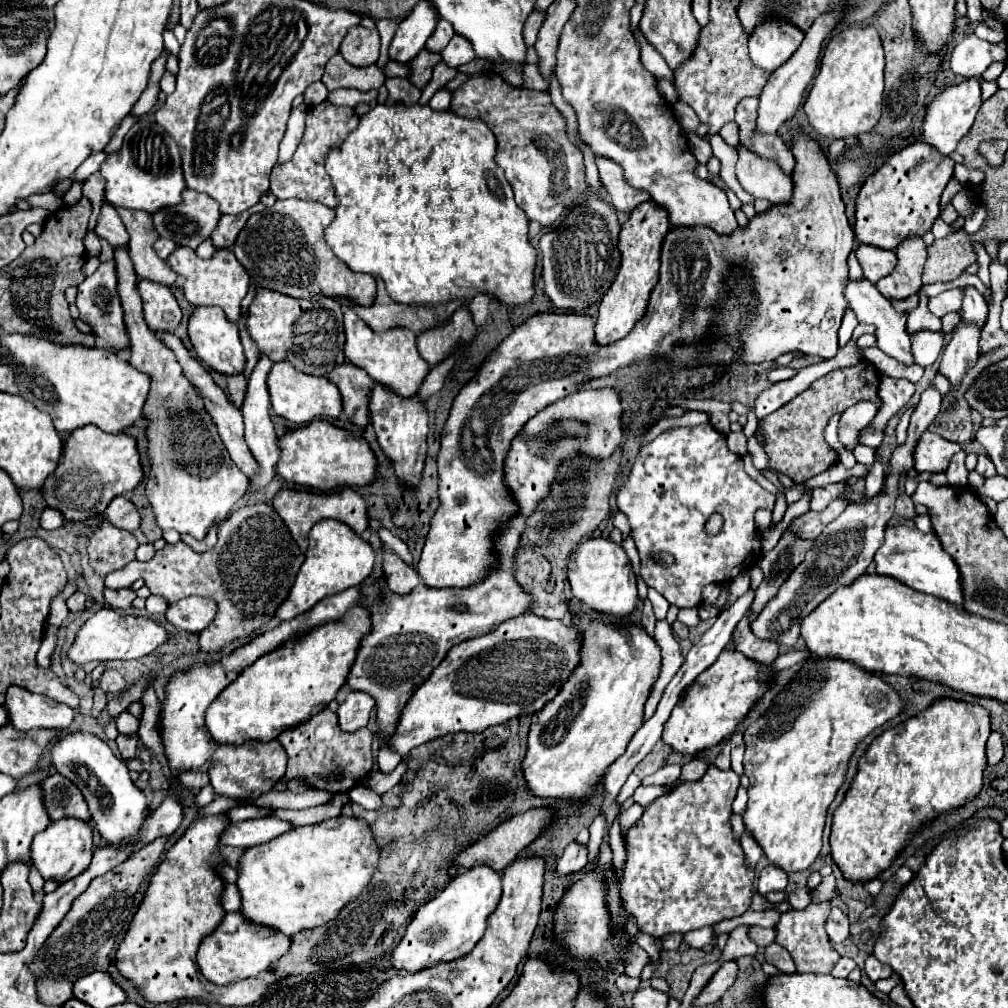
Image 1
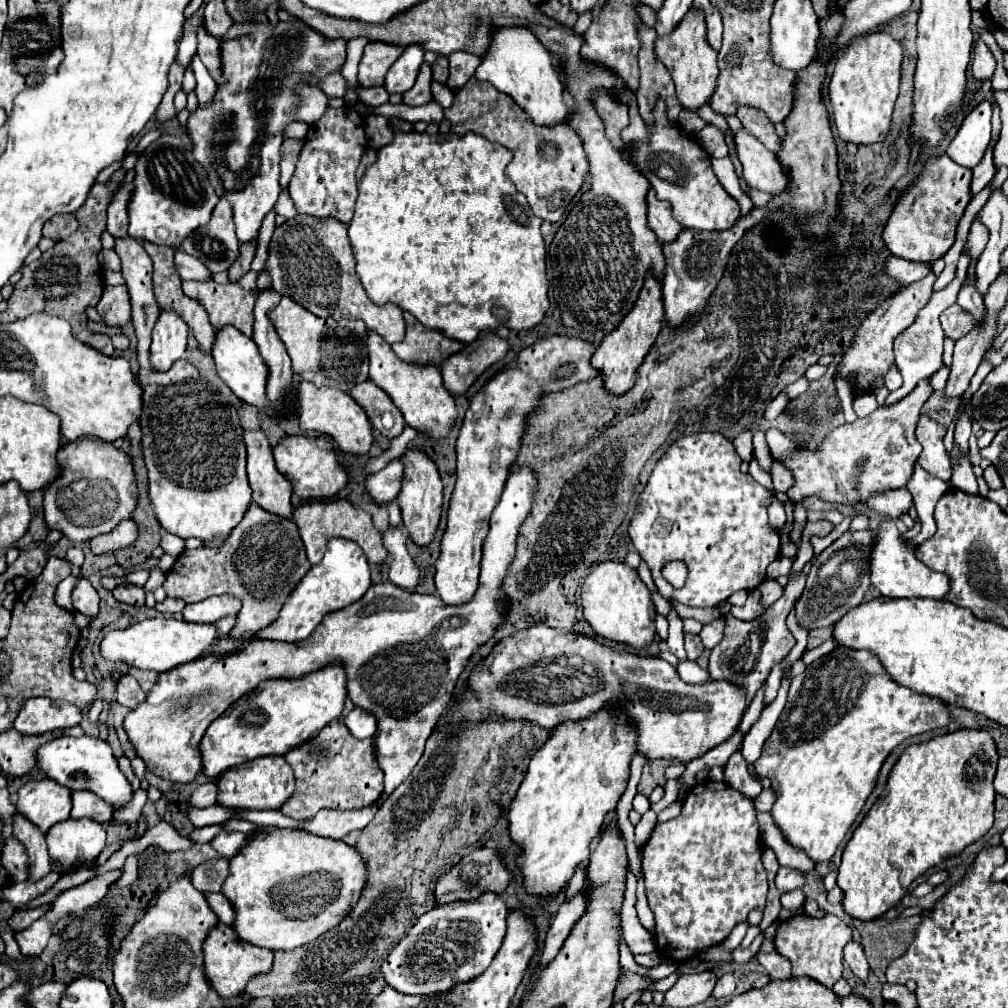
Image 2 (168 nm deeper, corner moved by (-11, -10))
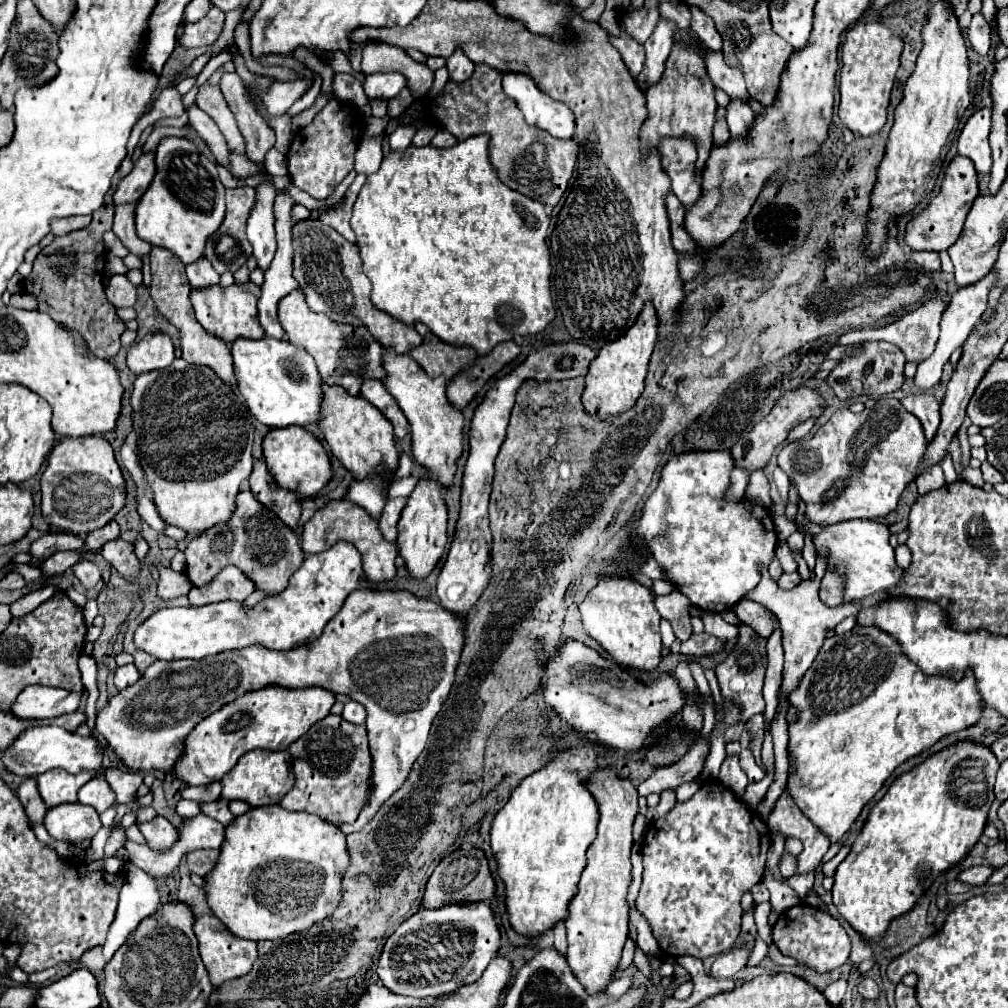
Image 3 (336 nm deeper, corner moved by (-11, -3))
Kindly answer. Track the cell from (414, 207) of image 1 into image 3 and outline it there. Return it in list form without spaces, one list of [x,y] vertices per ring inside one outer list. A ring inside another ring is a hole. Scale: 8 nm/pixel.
[[[479,135],[465,139],[457,143],[451,149],[435,149],[431,145],[427,147],[409,147],[405,153],[395,153],[391,151],[383,163],[381,169],[373,175],[367,177],[367,183],[363,185],[359,199],[353,205],[353,217],[351,217],[351,227],[357,235],[357,247],[359,255],[363,259],[363,273],[371,279],[373,291],[371,291],[371,303],[379,311],[387,311],[391,317],[405,325],[415,325],[421,321],[427,325],[441,341],[457,347],[473,347],[477,355],[487,355],[497,343],[503,341],[513,341],[515,335],[537,335],[547,329],[547,325],[555,319],[555,307],[551,299],[551,263],[549,263],[549,249],[547,249],[547,227],[549,227],[549,217],[545,213],[545,207],[539,201],[533,201],[521,193],[511,191],[497,179],[497,171],[489,163],[487,155],[487,143],[489,135]]]

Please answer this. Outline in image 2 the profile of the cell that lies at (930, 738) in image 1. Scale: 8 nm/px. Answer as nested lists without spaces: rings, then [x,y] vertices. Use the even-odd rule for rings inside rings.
[[[957,730],[905,748],[891,768],[881,796],[867,812],[863,822],[855,828],[843,850],[837,884],[845,892],[843,908],[849,916],[873,920],[885,914],[907,894],[909,884],[917,876],[945,858],[959,854],[967,844],[979,840],[993,826],[993,776],[997,758],[995,740],[985,730]]]

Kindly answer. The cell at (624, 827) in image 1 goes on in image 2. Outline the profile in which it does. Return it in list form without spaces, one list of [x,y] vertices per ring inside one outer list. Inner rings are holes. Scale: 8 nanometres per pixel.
[[[627,866],[627,874],[625,874],[625,898],[623,898],[623,906],[621,906],[621,928],[623,928],[623,938],[627,942],[627,946],[631,948],[633,954],[647,954],[655,950],[655,940],[653,934],[647,932],[635,912],[635,888],[637,888],[637,878],[631,870],[631,866]]]

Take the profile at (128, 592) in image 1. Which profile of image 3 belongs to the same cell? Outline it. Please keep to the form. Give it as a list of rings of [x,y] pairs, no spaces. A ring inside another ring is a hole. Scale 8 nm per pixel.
[[[113,539],[101,547],[101,555],[127,579],[135,581],[139,573],[139,561],[133,553],[133,543],[125,539]]]

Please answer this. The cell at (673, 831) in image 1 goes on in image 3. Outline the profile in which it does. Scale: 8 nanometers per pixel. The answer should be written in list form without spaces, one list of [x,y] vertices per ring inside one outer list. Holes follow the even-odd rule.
[[[711,779],[711,781],[705,781],[703,783],[703,789],[699,789],[691,799],[687,799],[685,803],[677,803],[665,817],[659,817],[655,819],[651,825],[649,825],[649,831],[647,831],[647,837],[645,837],[645,843],[643,843],[643,885],[641,885],[641,891],[635,899],[635,905],[639,909],[639,913],[649,921],[649,927],[651,927],[651,933],[653,937],[657,939],[659,947],[663,953],[671,955],[671,957],[677,957],[677,955],[693,955],[697,959],[705,959],[705,957],[711,957],[711,955],[719,955],[719,953],[725,953],[729,951],[739,933],[741,933],[741,897],[745,891],[749,891],[753,885],[757,885],[763,875],[765,875],[765,855],[767,855],[767,849],[771,845],[771,831],[767,827],[767,823],[761,819],[761,817],[755,817],[743,803],[741,799],[737,799],[737,795],[733,795],[731,791],[727,791],[717,779]],[[689,825],[693,827],[693,833],[687,841],[681,841],[679,839],[679,833],[681,829]]]

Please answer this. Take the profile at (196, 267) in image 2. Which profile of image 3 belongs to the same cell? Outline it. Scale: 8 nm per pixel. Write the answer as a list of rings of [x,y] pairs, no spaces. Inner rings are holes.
[[[199,259],[199,263],[187,267],[187,279],[193,289],[205,289],[219,283],[219,273],[215,273],[207,259]]]

